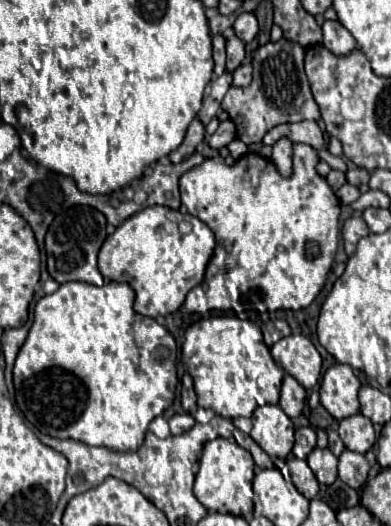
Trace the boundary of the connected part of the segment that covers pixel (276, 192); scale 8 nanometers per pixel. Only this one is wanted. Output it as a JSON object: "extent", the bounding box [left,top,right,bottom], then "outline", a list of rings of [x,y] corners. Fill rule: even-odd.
{"extent":[180,146,341,316],"outline":[[[294,146],[294,172],[290,178],[282,178],[270,160],[260,154],[244,154],[234,166],[226,166],[224,158],[204,160],[202,166],[192,168],[180,178],[180,194],[186,210],[200,218],[216,236],[216,254],[212,256],[206,276],[200,286],[196,286],[186,302],[186,312],[208,314],[212,310],[234,310],[236,314],[248,316],[250,309],[260,313],[277,310],[302,310],[308,308],[322,292],[330,268],[336,258],[336,246],[340,239],[341,207],[334,190],[327,180],[316,172],[318,154],[310,146]],[[314,240],[320,244],[322,254],[308,260],[304,254],[304,244]]]}

